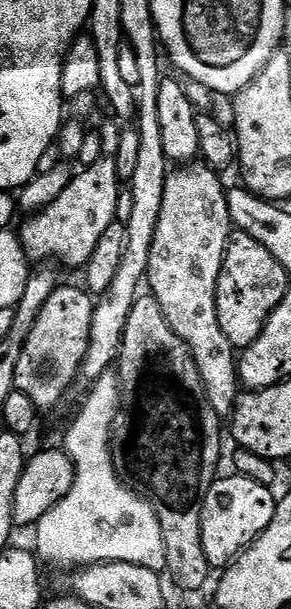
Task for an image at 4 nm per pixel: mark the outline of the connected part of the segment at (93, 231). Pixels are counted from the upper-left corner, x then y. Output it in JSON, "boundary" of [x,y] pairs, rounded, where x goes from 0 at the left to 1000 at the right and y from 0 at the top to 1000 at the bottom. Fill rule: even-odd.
{"boundary":[[[375,228],[361,233],[361,250],[340,268],[282,276],[244,294],[230,314],[189,327],[189,333],[117,348],[103,355],[113,358],[65,376],[86,420],[113,432],[213,429],[223,435],[285,438],[313,425],[354,379],[368,379],[368,373],[399,365],[399,330],[419,312],[423,300],[402,286],[402,235],[399,230]]]}

